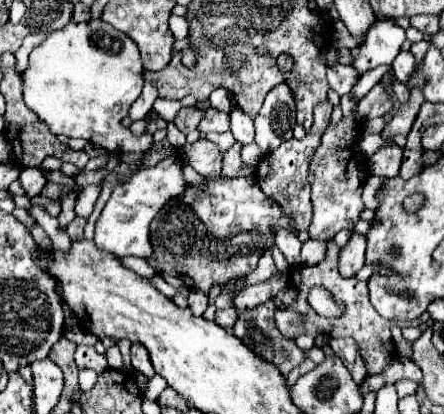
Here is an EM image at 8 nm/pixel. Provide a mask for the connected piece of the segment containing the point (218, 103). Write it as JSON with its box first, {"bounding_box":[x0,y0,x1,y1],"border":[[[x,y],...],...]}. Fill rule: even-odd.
{"bounding_box":[209,87,232,113],"border":[[[220,87],[214,90],[209,97],[211,107],[229,113],[232,109],[230,93],[227,89]]]}

